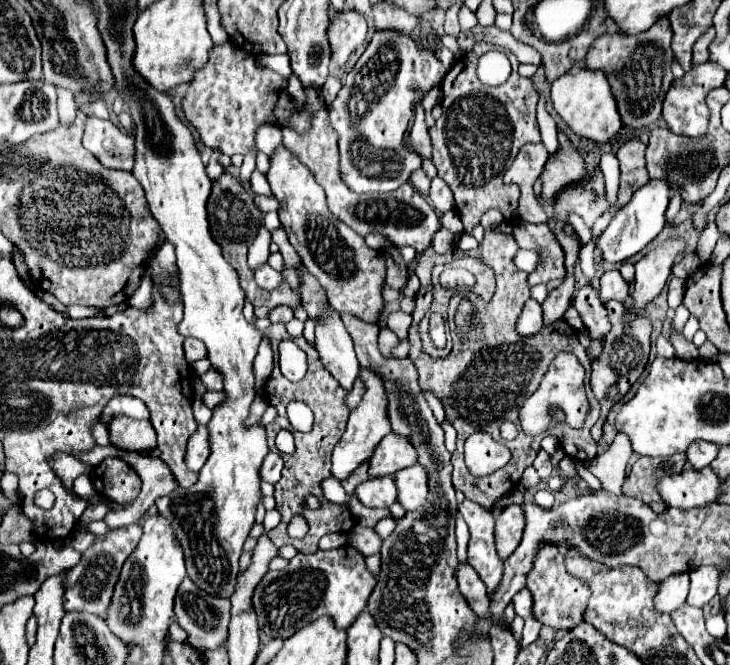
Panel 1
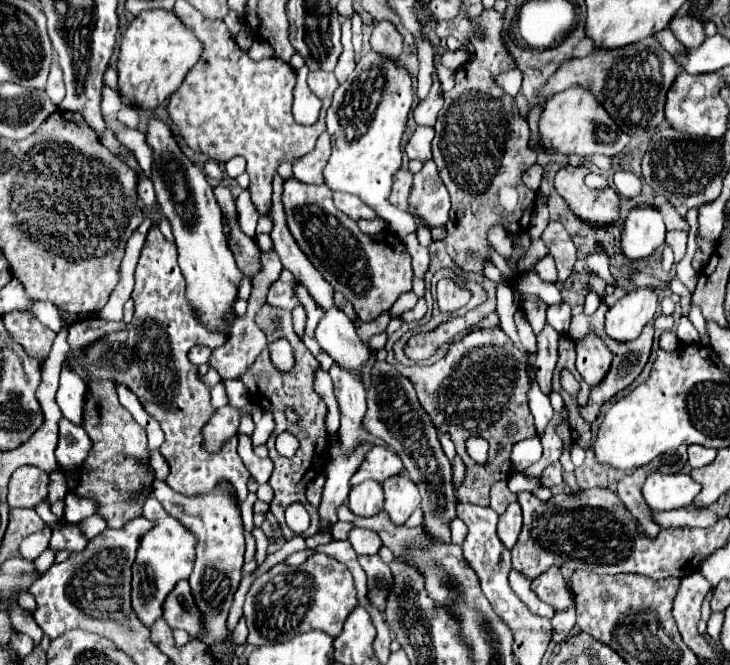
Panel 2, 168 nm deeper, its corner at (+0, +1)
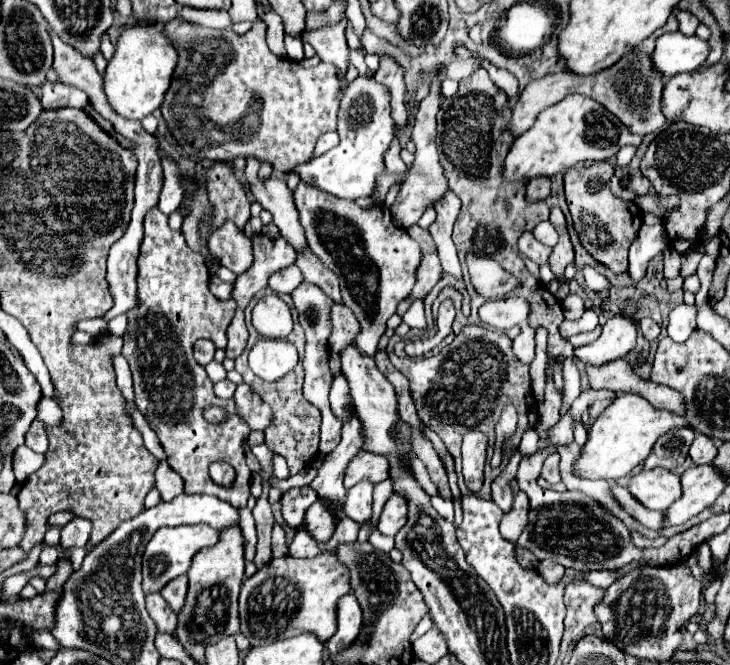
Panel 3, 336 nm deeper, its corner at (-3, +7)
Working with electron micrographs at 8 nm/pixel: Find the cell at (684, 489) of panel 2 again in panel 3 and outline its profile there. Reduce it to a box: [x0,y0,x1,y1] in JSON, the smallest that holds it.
[626,468,680,512]

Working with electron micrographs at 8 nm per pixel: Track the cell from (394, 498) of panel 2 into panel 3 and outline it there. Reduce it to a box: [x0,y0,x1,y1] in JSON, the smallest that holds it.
[376,494,408,536]

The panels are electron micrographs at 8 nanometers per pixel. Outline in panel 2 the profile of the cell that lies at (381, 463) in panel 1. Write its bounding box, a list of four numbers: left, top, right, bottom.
[351,446,403,484]

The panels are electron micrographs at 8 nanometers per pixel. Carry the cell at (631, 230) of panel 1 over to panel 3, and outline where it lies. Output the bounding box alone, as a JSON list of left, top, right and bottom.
[628,224,668,282]

